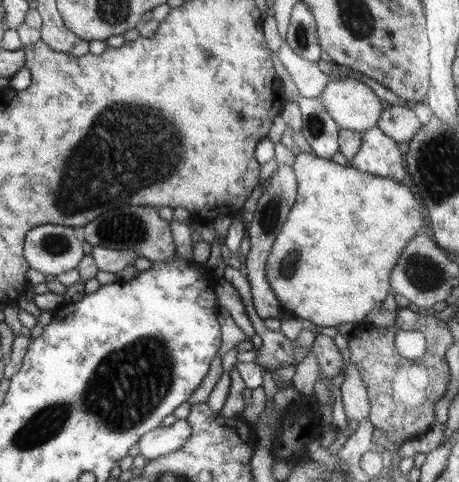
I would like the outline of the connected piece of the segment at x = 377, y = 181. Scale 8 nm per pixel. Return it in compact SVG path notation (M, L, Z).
M296 152L293 171L297 178L298 196L296 197L294 206L289 212L286 222L283 224L282 230L278 233L274 241L265 266L269 285L276 293L284 313L290 313L304 320L311 320L314 324L321 327L337 327L340 324L346 324L346 322L358 324L362 322L365 316L370 314L372 310L382 308L384 299L392 292L390 279L397 260L404 248L406 248L406 245L418 234L418 230L420 230L422 224L424 224L421 202L416 202L414 188L405 185L401 181L363 173L349 164L343 166L334 161L330 161L330 159L319 158L316 155Z

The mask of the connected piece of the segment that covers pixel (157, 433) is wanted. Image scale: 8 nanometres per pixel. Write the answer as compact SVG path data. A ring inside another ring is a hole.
M176 420L172 426L158 427L144 434L138 442L139 450L149 461L166 456L181 449L190 438L190 424L186 420Z

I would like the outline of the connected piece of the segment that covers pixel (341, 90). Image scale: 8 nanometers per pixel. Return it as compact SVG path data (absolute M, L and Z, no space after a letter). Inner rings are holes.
M352 76L327 82L318 100L342 129L365 133L377 126L382 101L365 83Z

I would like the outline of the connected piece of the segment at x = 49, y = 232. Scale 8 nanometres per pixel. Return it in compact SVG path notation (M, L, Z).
M43 224L27 233L23 253L30 268L44 276L58 276L77 268L85 255L83 241L73 227Z

